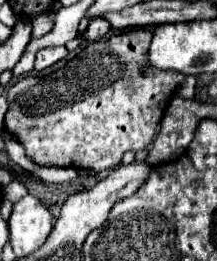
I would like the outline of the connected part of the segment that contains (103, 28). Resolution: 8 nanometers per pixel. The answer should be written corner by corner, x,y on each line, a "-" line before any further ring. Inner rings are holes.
92,19
86,33
78,33
78,39
86,39
86,41
98,41
102,37
106,37
110,33
110,23
106,19

